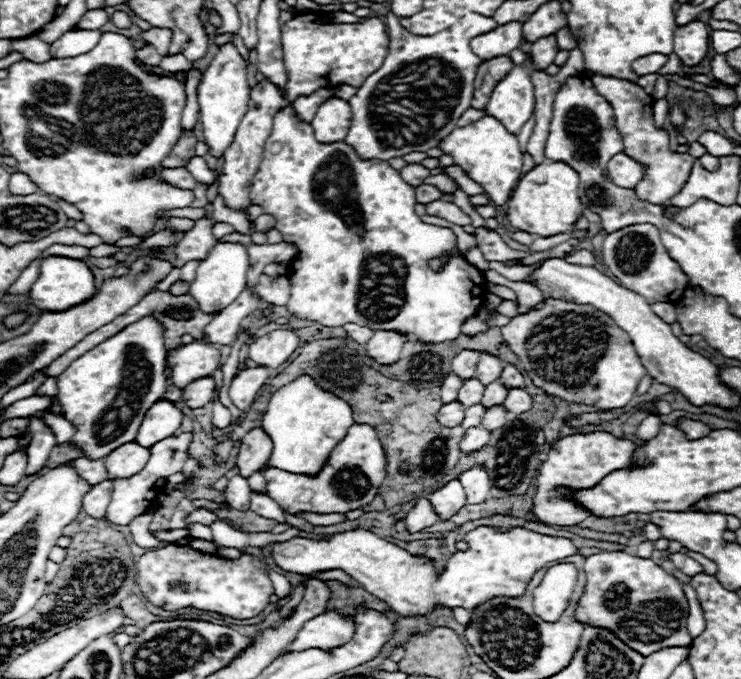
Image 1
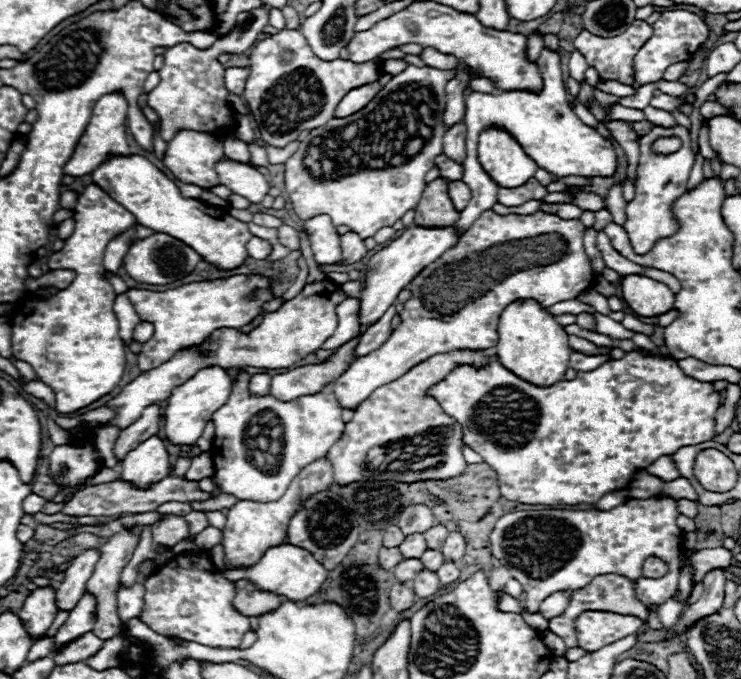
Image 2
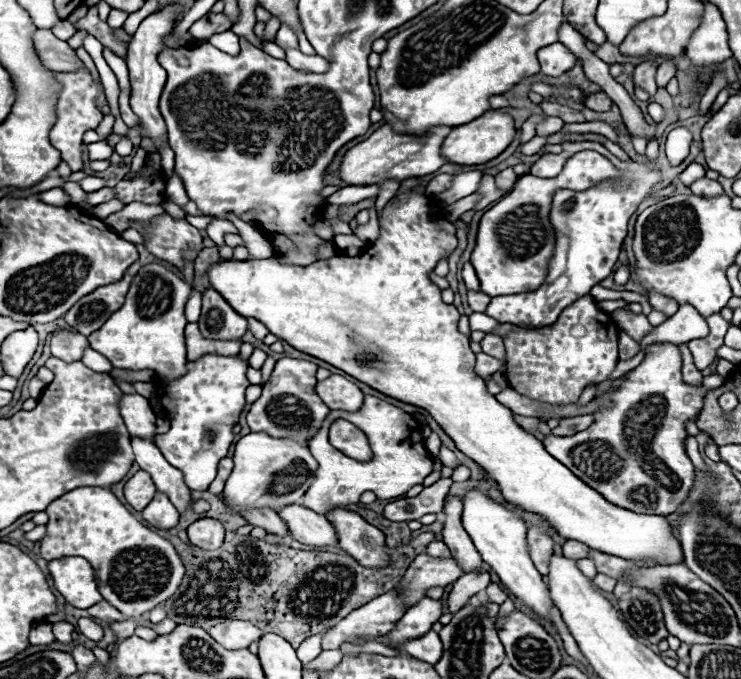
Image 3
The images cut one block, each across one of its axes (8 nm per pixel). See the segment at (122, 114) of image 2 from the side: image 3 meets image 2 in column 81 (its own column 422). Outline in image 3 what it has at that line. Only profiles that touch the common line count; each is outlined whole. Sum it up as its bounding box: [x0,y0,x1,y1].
[336,124,450,186]

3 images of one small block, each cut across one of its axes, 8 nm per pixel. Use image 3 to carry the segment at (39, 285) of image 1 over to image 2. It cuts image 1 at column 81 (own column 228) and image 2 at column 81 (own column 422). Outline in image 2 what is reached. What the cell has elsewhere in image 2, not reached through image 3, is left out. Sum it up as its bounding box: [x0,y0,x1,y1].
[12,184,136,414]

